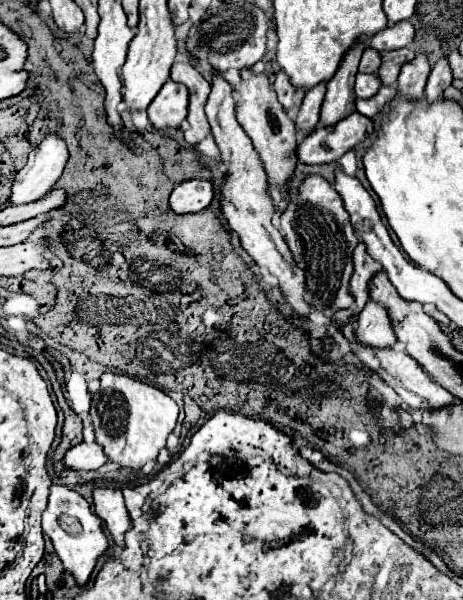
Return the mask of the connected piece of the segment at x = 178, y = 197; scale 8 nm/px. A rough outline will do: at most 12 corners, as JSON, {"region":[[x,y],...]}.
{"region":[[190,179],[170,195],[176,213],[198,213],[214,199],[206,179]]}

